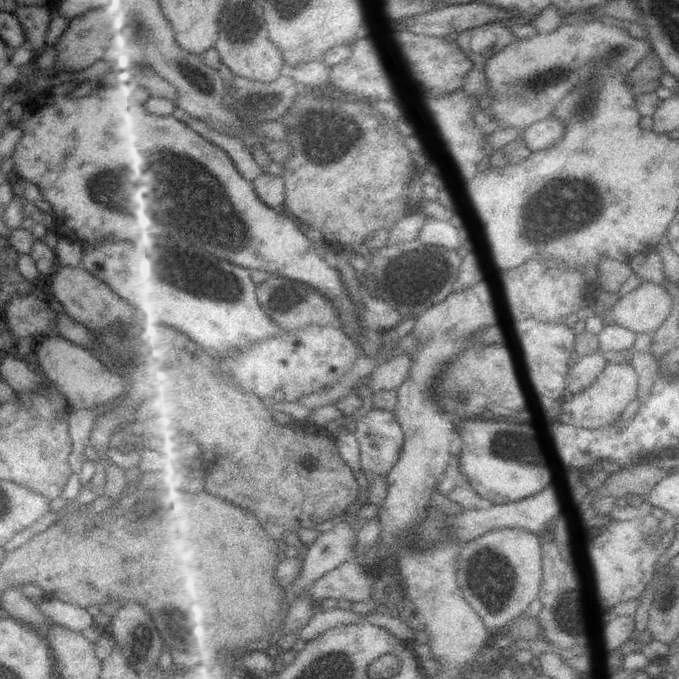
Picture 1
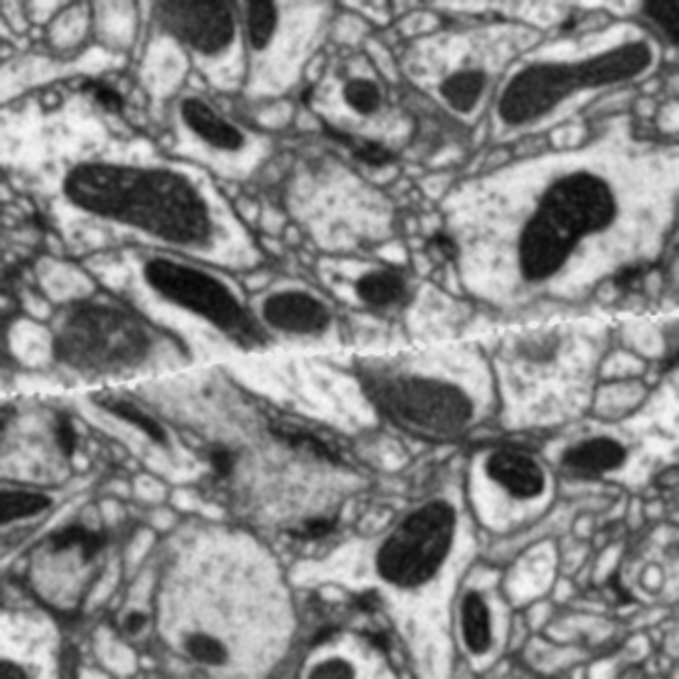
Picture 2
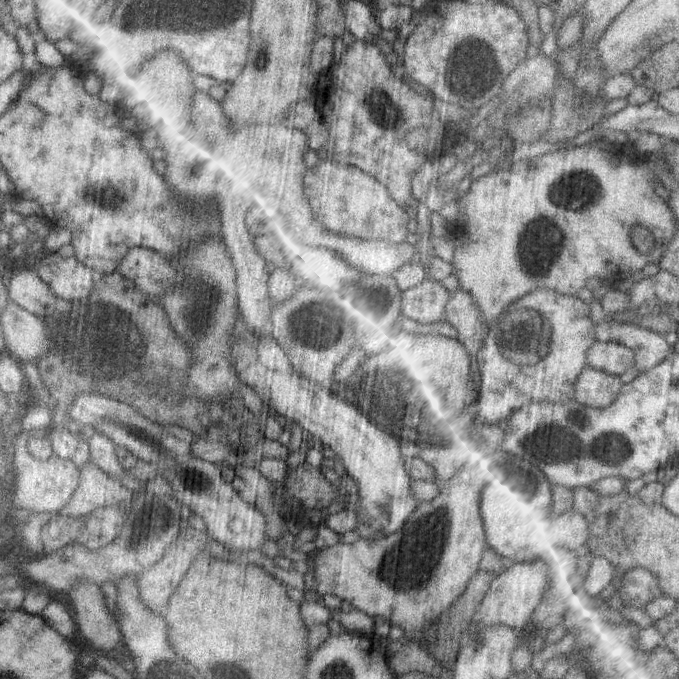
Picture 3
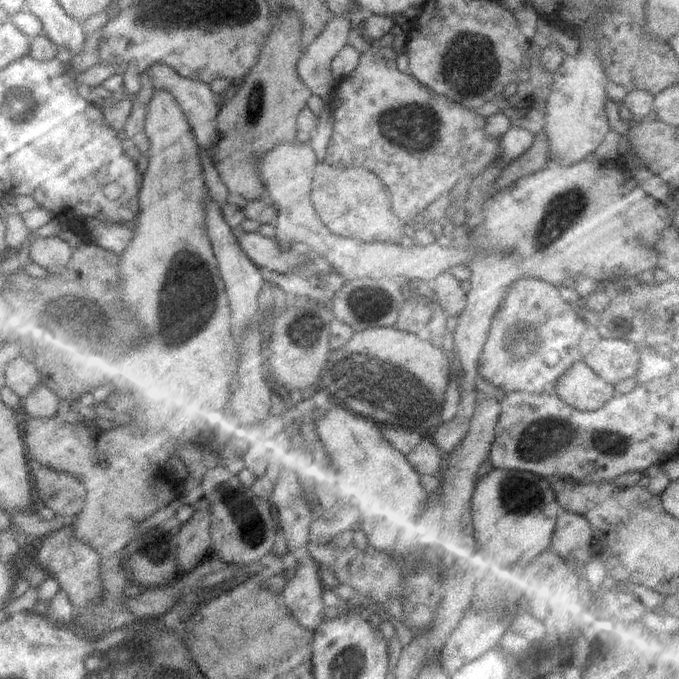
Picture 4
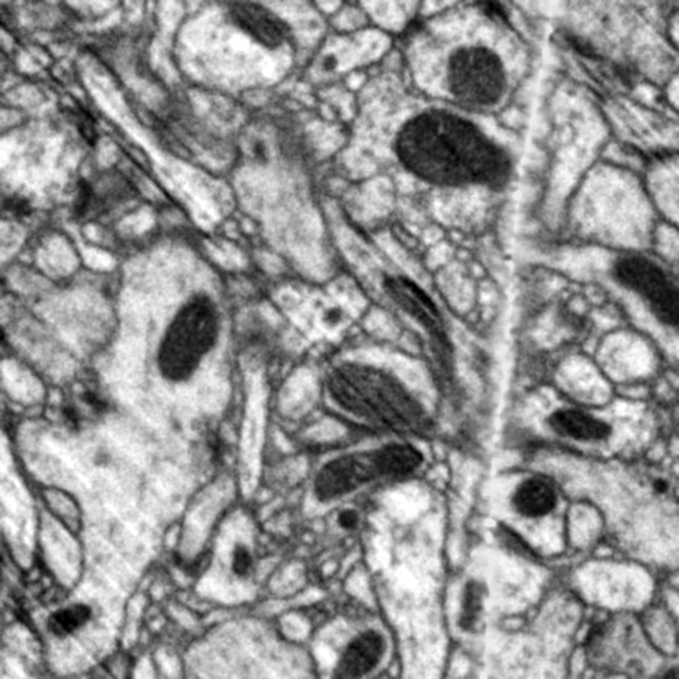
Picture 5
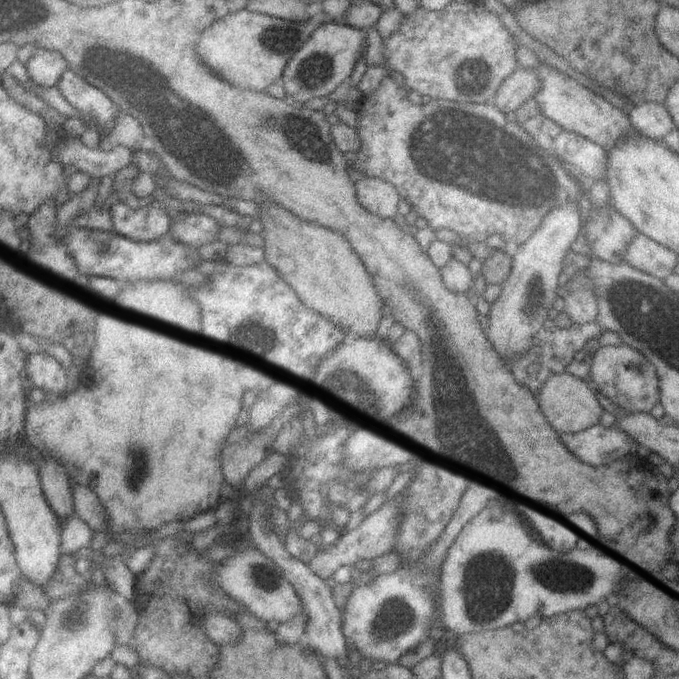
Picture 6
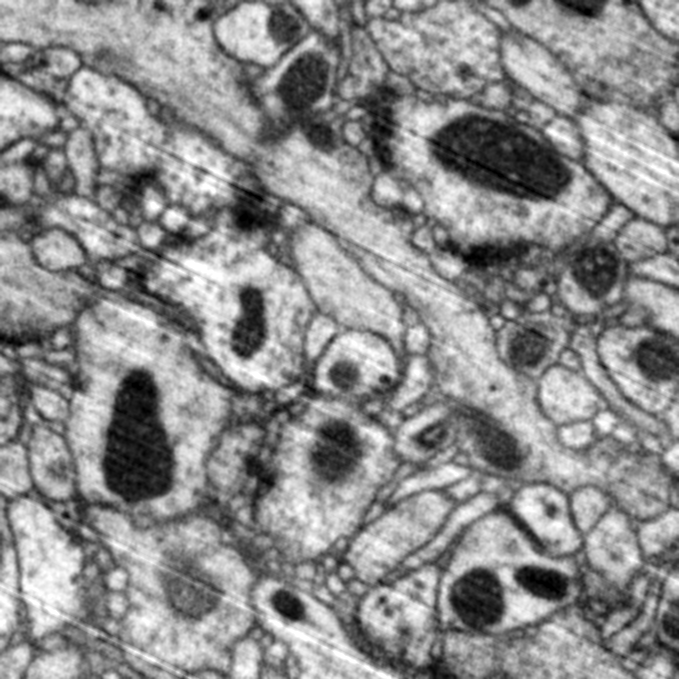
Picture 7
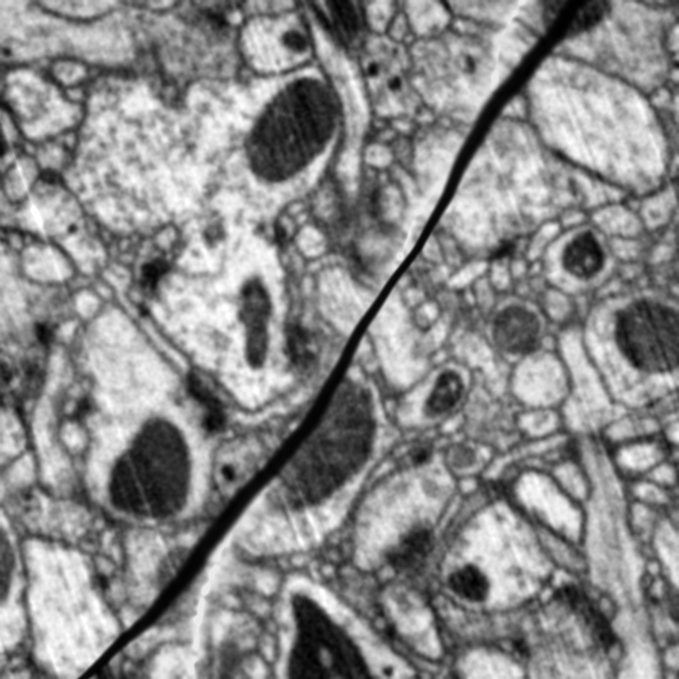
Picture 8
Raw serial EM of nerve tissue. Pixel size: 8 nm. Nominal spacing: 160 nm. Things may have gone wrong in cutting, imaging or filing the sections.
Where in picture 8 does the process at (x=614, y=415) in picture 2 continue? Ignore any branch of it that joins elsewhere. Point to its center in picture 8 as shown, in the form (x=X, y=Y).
(x=539, y=381)

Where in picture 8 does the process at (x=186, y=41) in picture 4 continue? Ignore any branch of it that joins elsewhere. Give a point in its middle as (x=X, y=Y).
(x=271, y=44)

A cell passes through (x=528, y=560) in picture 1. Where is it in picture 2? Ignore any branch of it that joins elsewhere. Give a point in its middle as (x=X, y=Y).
(x=482, y=616)

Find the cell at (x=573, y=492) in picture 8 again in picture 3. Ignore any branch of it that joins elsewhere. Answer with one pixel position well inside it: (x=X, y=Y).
(x=569, y=528)

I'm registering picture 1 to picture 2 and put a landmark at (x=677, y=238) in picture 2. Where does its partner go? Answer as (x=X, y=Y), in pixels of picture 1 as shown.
(x=666, y=235)

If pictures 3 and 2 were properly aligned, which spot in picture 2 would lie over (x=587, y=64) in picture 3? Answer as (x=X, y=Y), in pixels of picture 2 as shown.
(x=587, y=72)

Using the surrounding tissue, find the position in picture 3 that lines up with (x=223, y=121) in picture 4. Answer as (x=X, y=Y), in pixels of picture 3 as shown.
(x=225, y=118)

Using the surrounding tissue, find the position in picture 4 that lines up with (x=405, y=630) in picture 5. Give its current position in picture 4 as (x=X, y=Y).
(x=414, y=625)

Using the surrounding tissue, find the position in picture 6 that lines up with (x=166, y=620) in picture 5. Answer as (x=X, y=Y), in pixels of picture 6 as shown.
(x=171, y=603)

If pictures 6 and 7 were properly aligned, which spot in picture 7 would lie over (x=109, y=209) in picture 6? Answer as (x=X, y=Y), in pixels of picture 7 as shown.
(x=117, y=192)

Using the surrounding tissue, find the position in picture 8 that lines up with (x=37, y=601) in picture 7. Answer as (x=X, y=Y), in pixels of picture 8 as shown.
(x=40, y=613)

